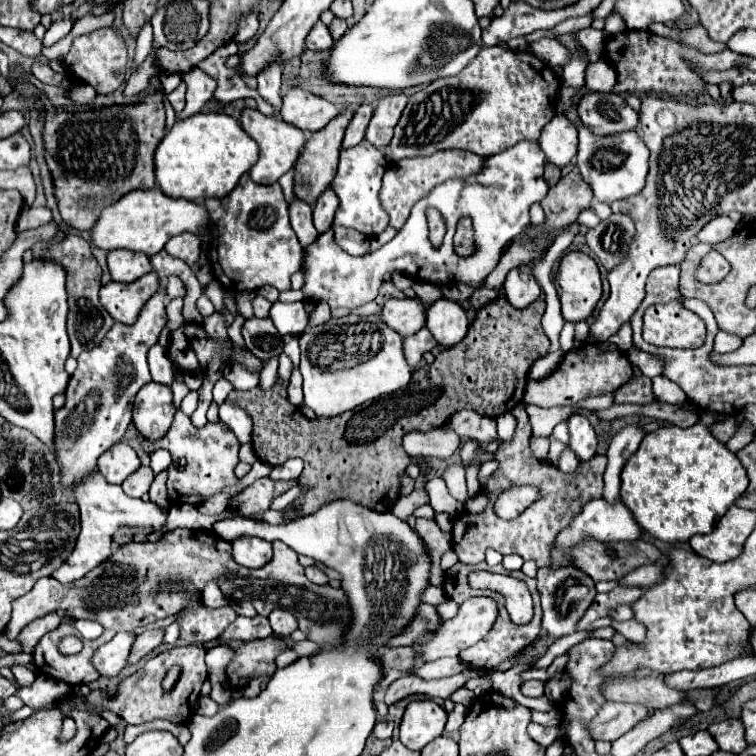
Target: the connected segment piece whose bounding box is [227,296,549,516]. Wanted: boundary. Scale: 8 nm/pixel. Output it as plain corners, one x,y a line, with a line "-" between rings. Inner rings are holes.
505,296
485,304
475,312
465,340
437,354
433,364
415,370
405,390
371,400
333,418
305,418
301,410
289,402
287,384
279,380
269,390
261,390
259,386
245,392
231,390
227,402
239,404
253,418
251,444
261,462
271,466
279,466
289,458
301,458
305,462
299,486
309,488
293,502
301,516
313,514
323,504
339,498
377,512
389,512
399,500
399,476
405,468
415,462
421,474
431,470
423,458
413,460
405,454
401,440
407,432
441,428
463,408
495,418
511,412
521,402
531,364
549,350
549,338
541,328
543,312
543,298
523,310
513,308

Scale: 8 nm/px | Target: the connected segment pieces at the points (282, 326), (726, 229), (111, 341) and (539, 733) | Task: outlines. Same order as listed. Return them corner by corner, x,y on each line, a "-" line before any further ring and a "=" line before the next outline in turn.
275,302
271,306
269,318
273,320
281,336
285,334
297,336
307,326
307,312
303,302
=
715,216
711,222
707,222
701,232
697,234
699,242
707,242
707,244
715,244
721,240
727,240
733,232
737,232
739,224
733,222
729,216
=
159,286
159,290
145,302
135,324
113,324
99,346
77,358
79,366
65,392
67,402
55,412
55,450
63,488
71,488
73,482
89,476
97,468
97,458
123,438
125,428
131,424
135,394
143,384
151,382
147,350
157,344
165,324
165,288
=
535,722
529,724
529,734
533,736
533,740
537,744
541,744
543,748
547,748
549,744
553,744
557,740
557,728
545,728
545,726
539,726

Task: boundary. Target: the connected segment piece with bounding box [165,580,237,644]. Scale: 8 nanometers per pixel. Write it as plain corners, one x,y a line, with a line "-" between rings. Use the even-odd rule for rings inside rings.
165,582
167,592
187,592
191,596
189,604
177,616
179,622
179,638
187,644
203,644
209,640
219,638
225,628
237,618
231,606
223,608
209,608
201,600
201,592
195,590
189,582
-
195,596
195,598
193,598

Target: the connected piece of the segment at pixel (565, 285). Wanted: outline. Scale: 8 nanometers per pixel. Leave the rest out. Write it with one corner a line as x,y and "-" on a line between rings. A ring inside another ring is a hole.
583,252
565,254
559,264
555,286
563,320
587,320
601,298
601,276
595,260

